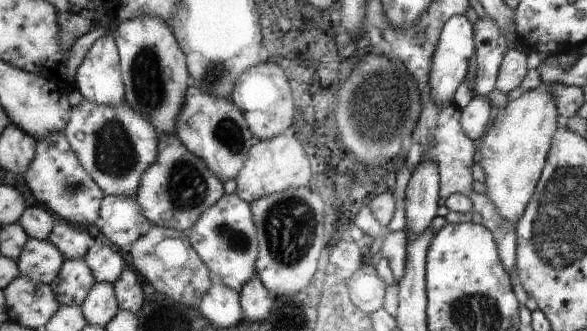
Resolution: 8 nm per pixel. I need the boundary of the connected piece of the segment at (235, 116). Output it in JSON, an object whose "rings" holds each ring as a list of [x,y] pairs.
{"rings":[[[192,84],[188,90],[188,98],[184,110],[177,123],[176,137],[189,149],[189,152],[201,157],[205,164],[216,173],[222,182],[235,180],[243,170],[255,137],[248,127],[247,118],[240,108],[226,98],[217,98]]]}

